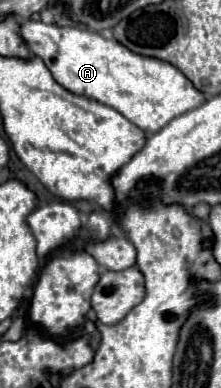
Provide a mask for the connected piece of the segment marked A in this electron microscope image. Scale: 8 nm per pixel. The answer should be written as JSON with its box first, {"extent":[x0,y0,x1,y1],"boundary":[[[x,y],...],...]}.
{"extent":[19,20,205,132],"boundary":[[[25,20],[19,26],[19,34],[29,50],[45,62],[61,86],[115,108],[141,130],[157,132],[173,118],[205,102],[205,96],[195,90],[175,66],[133,54],[117,40],[105,40],[99,32],[79,30],[75,26],[43,24],[41,20]]]}

